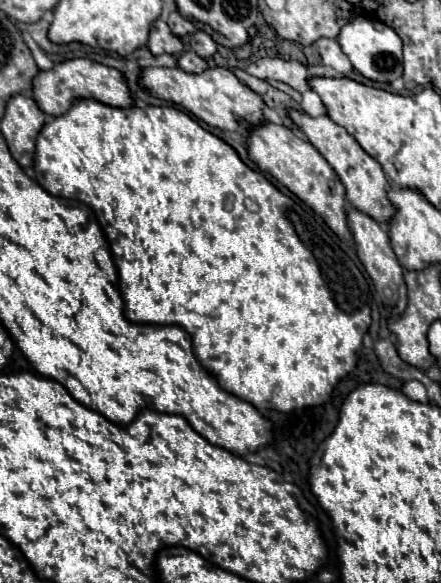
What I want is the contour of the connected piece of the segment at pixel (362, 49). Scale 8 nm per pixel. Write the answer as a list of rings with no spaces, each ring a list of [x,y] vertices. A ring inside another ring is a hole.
[[[355,16],[349,24],[341,28],[339,46],[351,60],[353,68],[373,82],[393,82],[403,74],[403,42],[393,28],[379,20],[369,20],[365,16]]]

